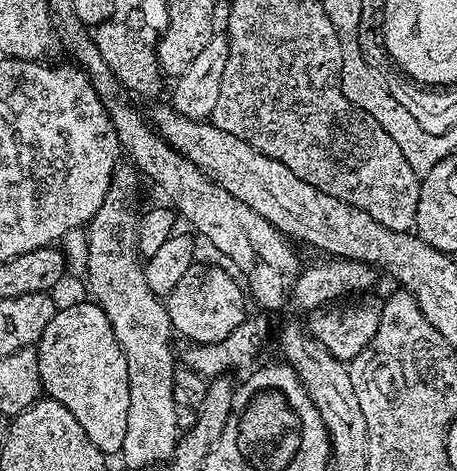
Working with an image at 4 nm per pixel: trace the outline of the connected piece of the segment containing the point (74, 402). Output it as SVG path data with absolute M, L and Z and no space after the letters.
M94 302L86 303L71 304L68 308L60 307L49 322L49 326L45 326L43 336L37 345L39 373L43 392L50 399L59 400L67 408L74 409L85 421L85 427L91 433L92 440L103 449L104 453L109 454L113 448L122 449L127 434L131 402L130 367L127 364L127 355L119 344L117 334L105 310Z

